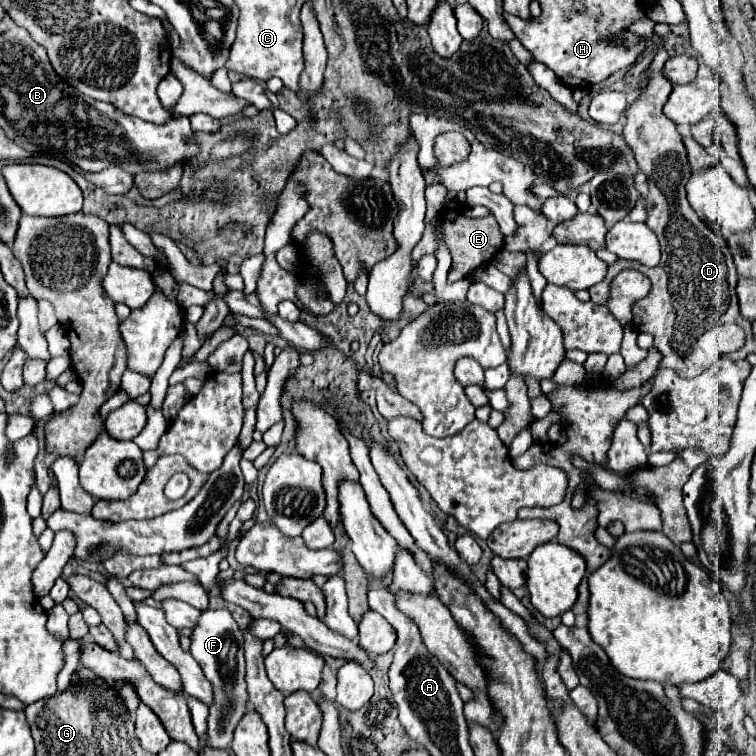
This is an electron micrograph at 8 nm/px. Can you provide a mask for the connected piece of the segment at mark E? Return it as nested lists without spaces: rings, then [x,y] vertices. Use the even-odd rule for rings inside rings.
[[[442,211],[442,213],[444,213],[442,233],[452,253],[452,267],[448,271],[448,283],[454,283],[462,279],[466,273],[470,273],[474,267],[486,265],[500,251],[504,235],[500,233],[500,227],[496,219],[492,219],[492,215],[482,217],[482,219],[466,219],[458,211]]]

